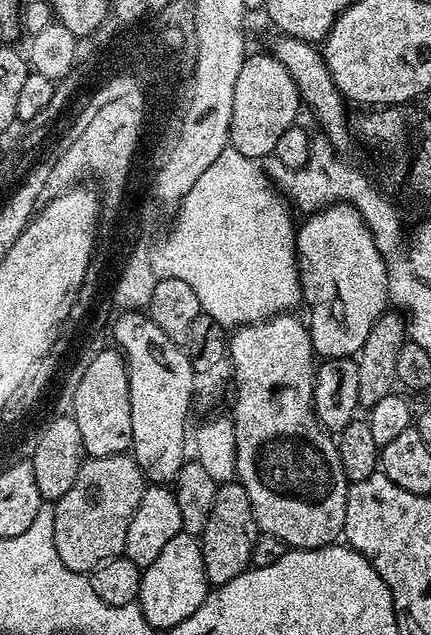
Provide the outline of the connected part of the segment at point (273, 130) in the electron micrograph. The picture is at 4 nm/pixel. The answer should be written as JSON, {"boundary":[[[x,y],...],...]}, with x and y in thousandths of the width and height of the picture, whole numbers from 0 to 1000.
{"boundary":[[[580,83],[564,107],[555,107],[555,126],[545,126],[545,157],[536,164],[531,230],[564,239],[564,246],[610,252],[636,241],[652,216],[680,198],[689,178],[703,173],[698,148],[684,139],[684,126],[647,101],[631,83]]]}

